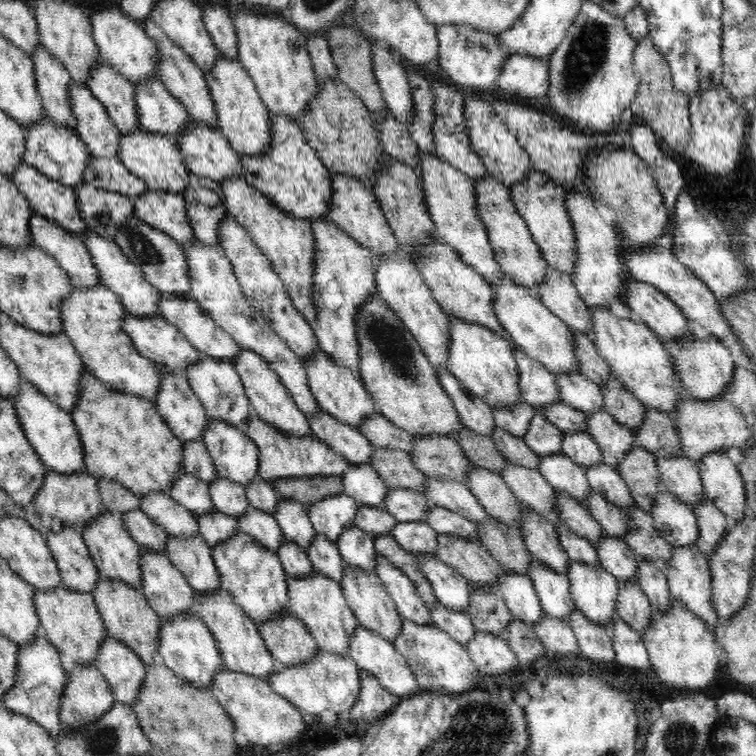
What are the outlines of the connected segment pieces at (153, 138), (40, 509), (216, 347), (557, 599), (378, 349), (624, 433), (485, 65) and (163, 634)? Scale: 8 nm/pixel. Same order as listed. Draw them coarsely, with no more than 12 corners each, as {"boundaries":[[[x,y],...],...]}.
{"boundaries":[[[140,127],[118,158],[152,191],[183,195],[191,170],[173,139]],[[47,469],[31,505],[84,530],[107,511],[98,479]],[[167,293],[161,316],[203,355],[232,362],[242,347],[196,301]],[[532,558],[528,577],[545,614],[577,610],[568,576]],[[378,292],[356,314],[357,374],[415,436],[464,430],[436,368]],[[608,411],[586,415],[606,465],[620,465],[634,434]],[[437,27],[440,68],[466,92],[492,90],[509,57],[498,34]],[[194,611],[161,618],[158,659],[202,689],[225,667]]]}

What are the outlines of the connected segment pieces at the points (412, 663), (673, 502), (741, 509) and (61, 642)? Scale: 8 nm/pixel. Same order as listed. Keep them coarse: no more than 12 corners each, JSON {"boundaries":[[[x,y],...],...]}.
{"boundaries":[[[403,618],[392,644],[421,690],[460,694],[483,676],[466,646]],[[670,491],[654,496],[650,514],[660,536],[694,546],[695,512]],[[726,452],[698,463],[705,498],[732,526],[746,516],[744,479]],[[36,590],[65,669],[97,662],[109,634],[92,593]]]}

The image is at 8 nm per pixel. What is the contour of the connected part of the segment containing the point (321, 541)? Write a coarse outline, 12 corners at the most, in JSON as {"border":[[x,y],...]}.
{"border":[[316,533],[306,553],[320,572],[336,582],[346,563],[338,545]]}

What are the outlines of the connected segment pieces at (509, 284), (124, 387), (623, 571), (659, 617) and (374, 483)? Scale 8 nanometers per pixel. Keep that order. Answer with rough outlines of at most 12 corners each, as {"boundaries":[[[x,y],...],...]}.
{"boundaries":[[[490,283],[500,325],[553,375],[580,373],[574,333],[536,289]],[[74,288],[62,332],[108,388],[156,400],[160,369],[124,331],[119,296]],[[606,534],[594,548],[619,586],[636,581],[638,558],[626,541]],[[674,596],[641,636],[659,683],[721,674],[712,629]],[[370,464],[342,476],[348,496],[384,507],[388,486]]]}

